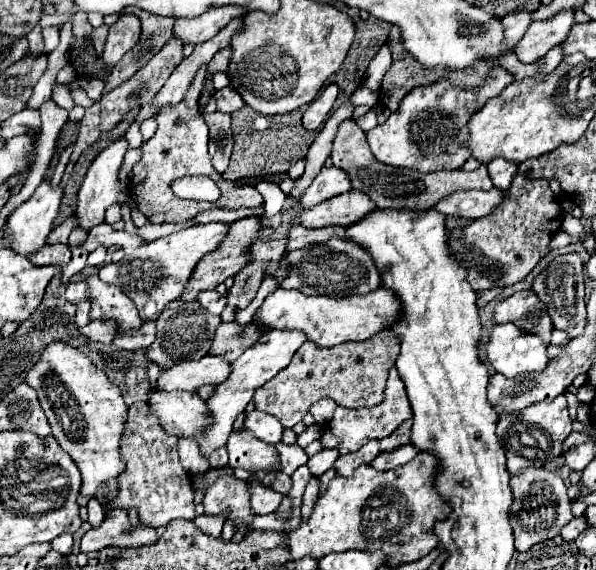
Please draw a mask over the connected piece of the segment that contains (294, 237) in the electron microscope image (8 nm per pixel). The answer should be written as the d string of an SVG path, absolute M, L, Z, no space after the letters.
M292 225L290 233L288 233L288 241L286 241L286 251L302 249L304 245L310 245L310 243L324 243L332 235L338 235L340 239L344 239L344 227L342 229L340 227L308 229L308 227L302 227L302 225Z

